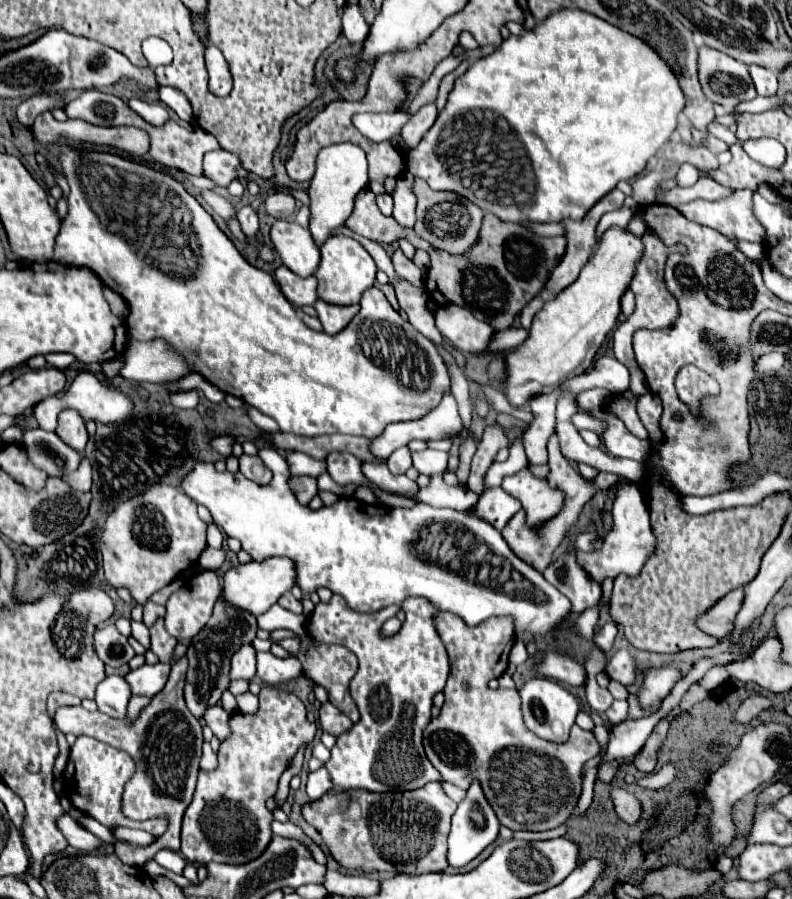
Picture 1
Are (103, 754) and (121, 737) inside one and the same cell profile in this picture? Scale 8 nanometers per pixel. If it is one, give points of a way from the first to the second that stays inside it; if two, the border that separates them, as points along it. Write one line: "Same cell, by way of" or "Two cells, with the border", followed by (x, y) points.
Two cells, with the border (79, 738), (90, 737), (99, 740), (114, 748), (118, 748), (118, 750), (127, 752), (135, 760), (136, 769), (134, 777), (123, 789), (123, 805)

